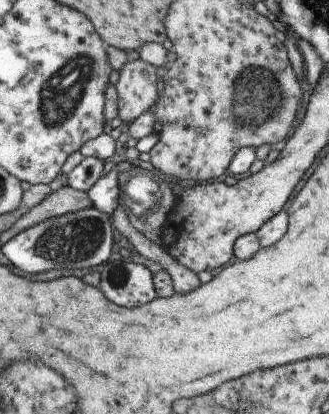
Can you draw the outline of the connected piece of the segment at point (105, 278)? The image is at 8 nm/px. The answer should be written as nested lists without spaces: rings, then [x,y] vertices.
[[[121,261],[119,265],[105,262],[101,267],[99,289],[103,295],[121,307],[137,307],[155,299],[152,274],[141,264]]]

